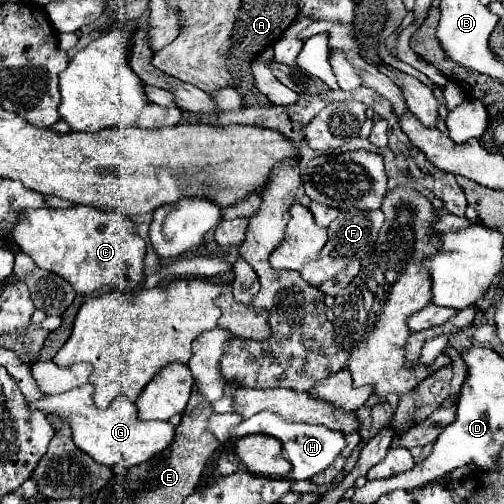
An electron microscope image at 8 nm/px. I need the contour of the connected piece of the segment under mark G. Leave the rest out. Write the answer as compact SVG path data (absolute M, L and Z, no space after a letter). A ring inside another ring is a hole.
M74 387L60 395L44 395L42 399L28 403L30 409L38 409L48 415L56 415L64 419L72 429L72 439L78 449L88 453L96 463L102 465L124 465L134 467L148 461L152 455L168 447L174 435L174 425L168 421L140 421L136 417L136 407L132 401L124 397L116 397L108 409L98 409L92 399L94 387Z

